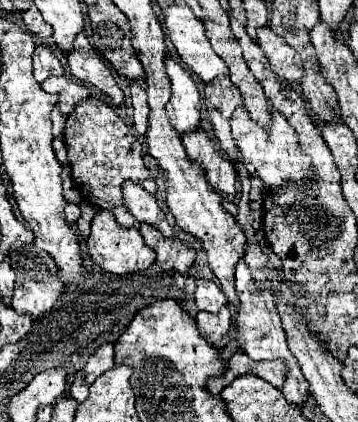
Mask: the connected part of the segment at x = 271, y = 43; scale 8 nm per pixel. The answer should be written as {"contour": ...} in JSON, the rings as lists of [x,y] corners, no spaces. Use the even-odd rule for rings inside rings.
{"contour":[[[264,26],[262,30],[258,30],[256,34],[256,42],[262,48],[264,56],[268,58],[272,72],[286,82],[294,82],[300,80],[304,70],[302,70],[302,60],[300,54],[296,54],[296,50],[292,50],[292,46],[288,46],[284,42],[284,38],[280,38],[278,34],[274,34],[270,30],[270,26]]]}

